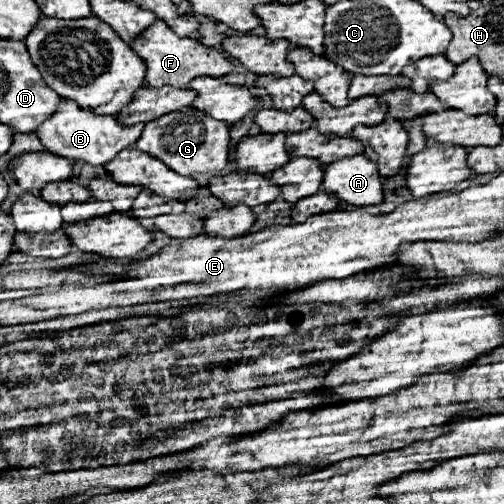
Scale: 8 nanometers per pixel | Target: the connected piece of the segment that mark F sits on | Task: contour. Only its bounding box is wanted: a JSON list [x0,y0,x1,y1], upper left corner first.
[131,20,233,88]

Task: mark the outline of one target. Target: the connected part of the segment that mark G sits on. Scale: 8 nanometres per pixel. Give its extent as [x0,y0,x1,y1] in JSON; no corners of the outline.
[135,108,229,176]

